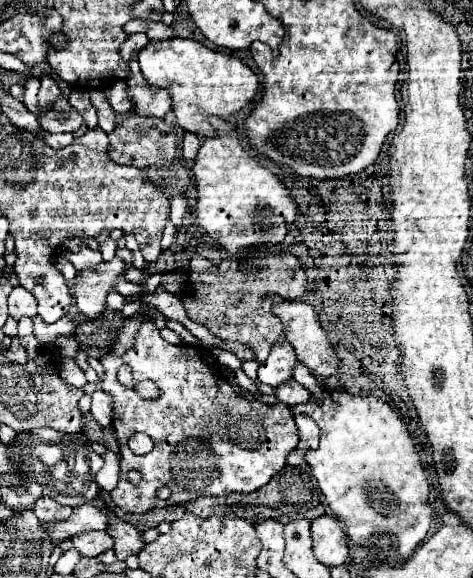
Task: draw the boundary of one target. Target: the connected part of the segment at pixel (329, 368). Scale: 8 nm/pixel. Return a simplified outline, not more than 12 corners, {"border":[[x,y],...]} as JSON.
{"border":[[273,296],[297,360],[333,390],[339,360],[311,304]]}

